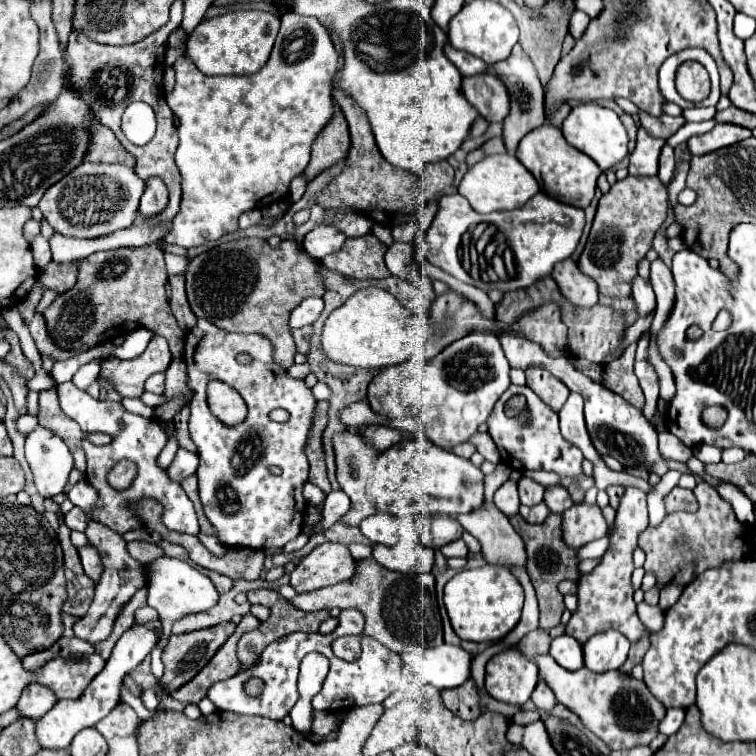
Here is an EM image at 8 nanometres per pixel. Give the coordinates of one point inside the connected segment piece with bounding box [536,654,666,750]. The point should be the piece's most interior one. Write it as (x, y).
(618, 708)

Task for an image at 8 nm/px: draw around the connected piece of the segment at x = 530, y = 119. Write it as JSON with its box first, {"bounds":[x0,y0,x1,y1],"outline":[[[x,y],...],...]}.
{"bounds":[492,46,546,154],"outline":[[[514,46],[512,56],[504,62],[494,64],[492,70],[506,84],[506,90],[510,92],[510,114],[504,120],[504,134],[502,136],[504,136],[504,144],[508,148],[508,154],[514,154],[516,148],[518,148],[518,142],[530,130],[534,130],[534,128],[538,128],[546,122],[546,116],[544,116],[544,88],[540,84],[538,72],[536,72],[530,56],[520,46]]]}

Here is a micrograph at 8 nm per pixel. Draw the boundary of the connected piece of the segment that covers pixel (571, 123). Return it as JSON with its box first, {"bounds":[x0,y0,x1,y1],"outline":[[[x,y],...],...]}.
{"bounds":[562,102,628,170],"outline":[[[586,102],[586,104],[574,106],[562,124],[562,134],[564,134],[566,142],[570,142],[580,152],[588,154],[602,170],[614,168],[618,162],[622,162],[628,156],[628,134],[626,134],[624,124],[620,122],[620,118],[614,110],[604,108],[596,102]]]}

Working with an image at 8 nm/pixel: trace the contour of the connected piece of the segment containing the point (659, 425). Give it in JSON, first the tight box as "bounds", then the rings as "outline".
{"bounds":[634,361,664,432],"outline":[[[636,361],[634,364],[634,372],[639,380],[644,396],[646,396],[646,404],[644,404],[644,416],[650,420],[650,424],[658,430],[664,432],[664,420],[658,418],[656,412],[656,402],[658,402],[658,376],[654,372],[654,368],[647,361]]]}

